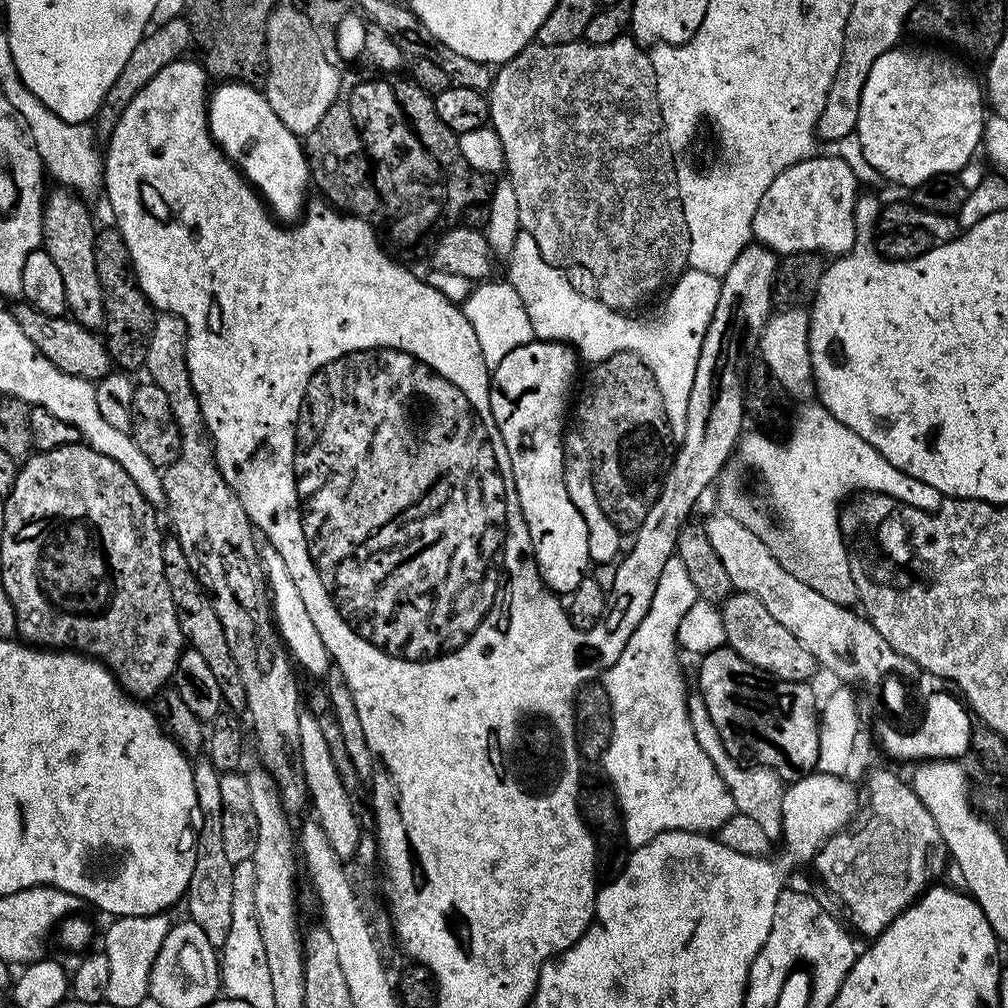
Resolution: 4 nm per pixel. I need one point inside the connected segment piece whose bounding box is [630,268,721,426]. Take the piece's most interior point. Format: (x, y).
(672, 340)

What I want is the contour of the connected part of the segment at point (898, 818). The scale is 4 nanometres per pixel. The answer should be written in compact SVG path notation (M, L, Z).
M876 768L868 776L868 788L872 791L872 809L868 817L860 825L857 823L843 832L835 832L816 853L814 865L825 886L834 895L844 899L844 908L855 926L867 938L875 938L886 930L890 922L894 922L894 918L898 918L898 914L919 900L933 882L939 881L936 879L943 874L944 863L947 865L950 857L930 810L922 806L918 794L907 779L899 780L894 773Z

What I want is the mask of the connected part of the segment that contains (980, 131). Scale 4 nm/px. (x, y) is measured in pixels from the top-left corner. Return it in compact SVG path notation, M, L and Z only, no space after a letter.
M904 47L891 48L870 66L866 86L862 86L862 102L858 102L854 135L862 142L866 162L870 162L885 181L905 184L905 189L911 190L935 176L959 174L962 166L974 159L984 138L986 96L981 85L980 88L976 85L975 78L958 61L940 52L915 52Z

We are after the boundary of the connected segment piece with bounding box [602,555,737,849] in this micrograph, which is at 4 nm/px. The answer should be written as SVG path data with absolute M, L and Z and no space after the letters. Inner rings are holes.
M672 556L670 562L666 562L666 566L662 566L662 578L658 578L658 590L654 590L654 602L650 602L650 610L646 614L646 618L642 618L642 622L638 622L638 630L634 630L634 634L630 634L630 642L626 642L626 650L622 650L622 654L618 654L618 662L614 662L614 666L610 666L602 673L602 683L606 694L610 694L610 702L612 703L612 737L608 743L608 749L602 757L605 772L603 775L606 777L607 783L611 784L613 792L616 793L616 802L620 806L622 817L622 836L625 836L632 843L631 847L633 849L644 847L651 837L657 836L660 832L715 833L729 818L737 813L730 790L727 789L719 771L712 765L710 758L703 752L697 738L695 738L687 708L688 697L686 689L684 690L684 676L680 673L679 662L676 661L676 652L678 653L676 631L682 622L682 618L686 618L686 610L690 610L690 606L694 606L697 598L696 587L690 579L690 573L687 572L685 564L682 563L679 556Z

